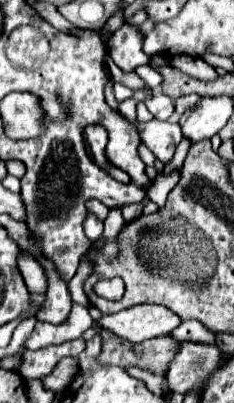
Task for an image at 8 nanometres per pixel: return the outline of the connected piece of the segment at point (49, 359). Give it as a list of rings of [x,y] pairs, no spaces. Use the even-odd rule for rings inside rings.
[[[75,339],[75,341],[67,341],[63,345],[49,345],[47,349],[25,349],[21,365],[19,365],[19,375],[25,379],[39,379],[47,373],[51,373],[51,369],[57,365],[57,361],[61,357],[77,357],[81,351],[85,349],[85,341],[83,339]]]

